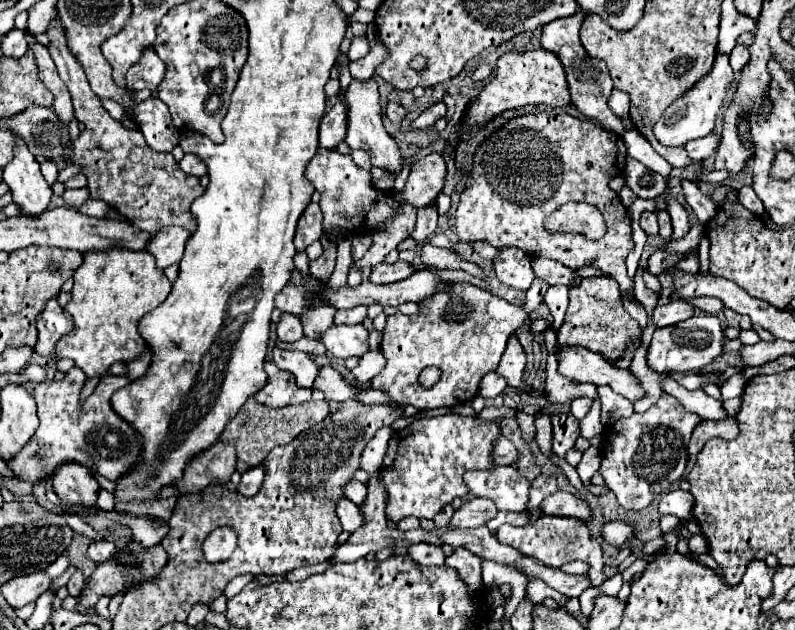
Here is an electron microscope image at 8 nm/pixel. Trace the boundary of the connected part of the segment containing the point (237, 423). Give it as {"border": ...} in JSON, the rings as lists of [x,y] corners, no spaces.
{"border":[[[250,396],[246,400],[246,404],[238,410],[238,414],[232,418],[232,422],[224,428],[224,432],[220,436],[220,442],[232,442],[236,446],[238,460],[246,462],[248,466],[256,466],[266,458],[266,454],[274,446],[290,444],[300,432],[308,430],[312,424],[322,422],[328,414],[330,414],[330,404],[326,400],[320,400],[320,402],[310,400],[310,402],[304,402],[304,404],[298,404],[298,406],[268,408],[260,402],[256,402],[254,396]]]}

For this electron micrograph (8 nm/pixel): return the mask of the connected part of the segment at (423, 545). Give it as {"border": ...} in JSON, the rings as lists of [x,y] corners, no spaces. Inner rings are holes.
{"border":[[[416,542],[416,546],[408,548],[408,554],[414,562],[420,562],[424,566],[440,566],[446,558],[440,546],[428,546],[428,542]]]}

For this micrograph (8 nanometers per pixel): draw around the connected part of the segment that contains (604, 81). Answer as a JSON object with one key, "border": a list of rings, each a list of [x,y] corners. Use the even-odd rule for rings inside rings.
{"border":[[[576,12],[574,16],[568,16],[568,18],[560,18],[556,22],[550,22],[548,26],[542,28],[542,48],[544,50],[550,50],[554,52],[564,70],[566,70],[566,78],[568,78],[568,88],[570,88],[570,96],[572,96],[572,102],[574,106],[588,118],[592,120],[598,120],[606,130],[614,132],[614,134],[624,134],[624,122],[620,122],[620,118],[608,108],[608,96],[612,92],[612,80],[610,80],[610,74],[608,74],[608,68],[602,60],[596,60],[592,56],[588,56],[588,52],[584,50],[584,46],[580,44],[580,26],[582,26],[582,20],[584,20],[584,12]]]}

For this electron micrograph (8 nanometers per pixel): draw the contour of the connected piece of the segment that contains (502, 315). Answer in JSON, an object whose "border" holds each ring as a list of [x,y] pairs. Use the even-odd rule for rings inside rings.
{"border":[[[535,278],[527,290],[525,304],[516,306],[472,284],[450,282],[432,298],[420,302],[420,312],[416,316],[404,316],[400,312],[388,316],[380,348],[388,364],[376,378],[372,378],[372,388],[384,390],[398,404],[410,404],[418,410],[440,406],[452,408],[456,404],[470,402],[478,394],[482,376],[496,370],[506,350],[506,340],[543,302],[548,288],[544,280]],[[426,366],[438,366],[442,370],[440,382],[432,388],[422,388],[418,384],[418,376]]]}

